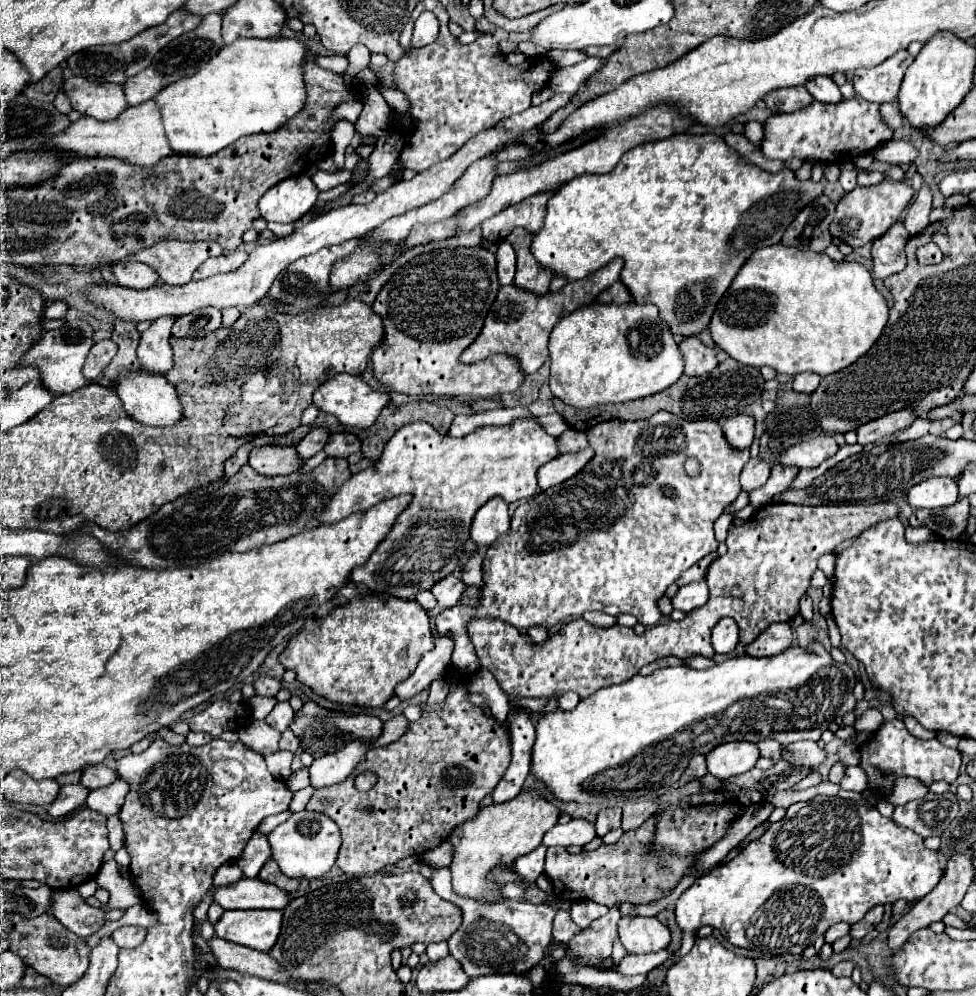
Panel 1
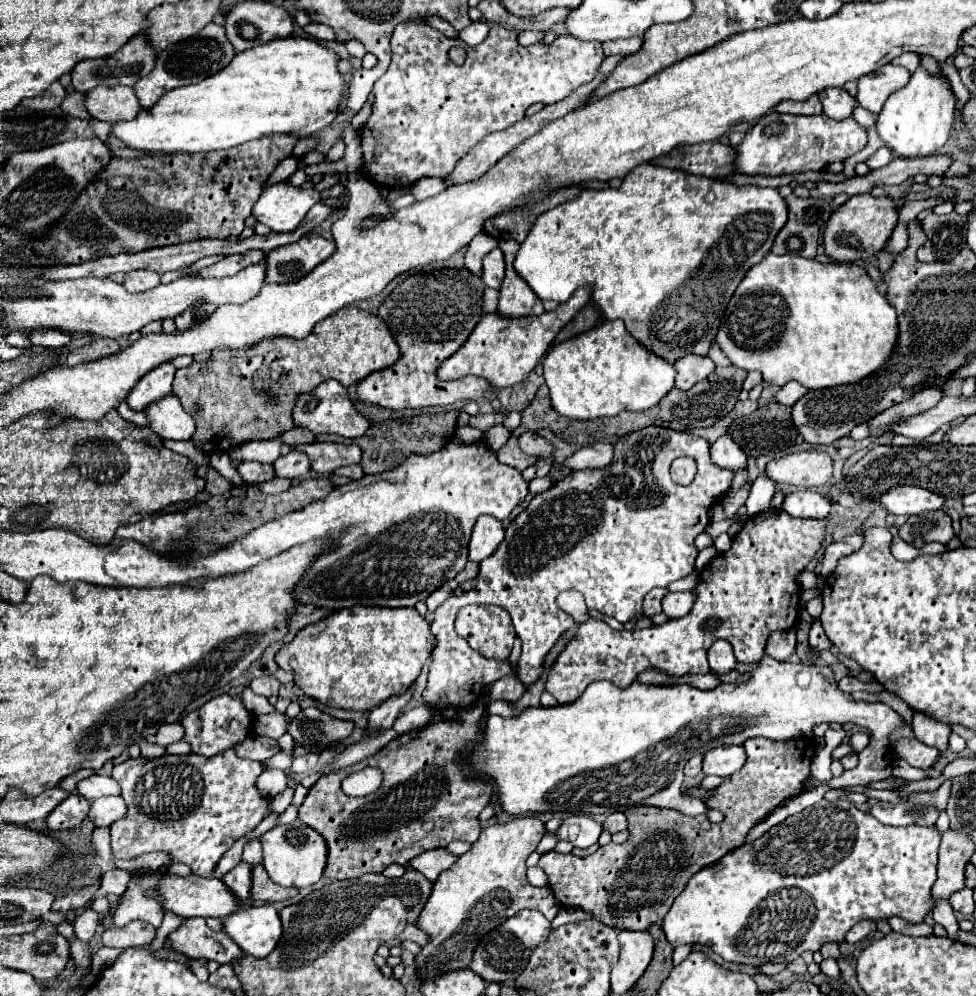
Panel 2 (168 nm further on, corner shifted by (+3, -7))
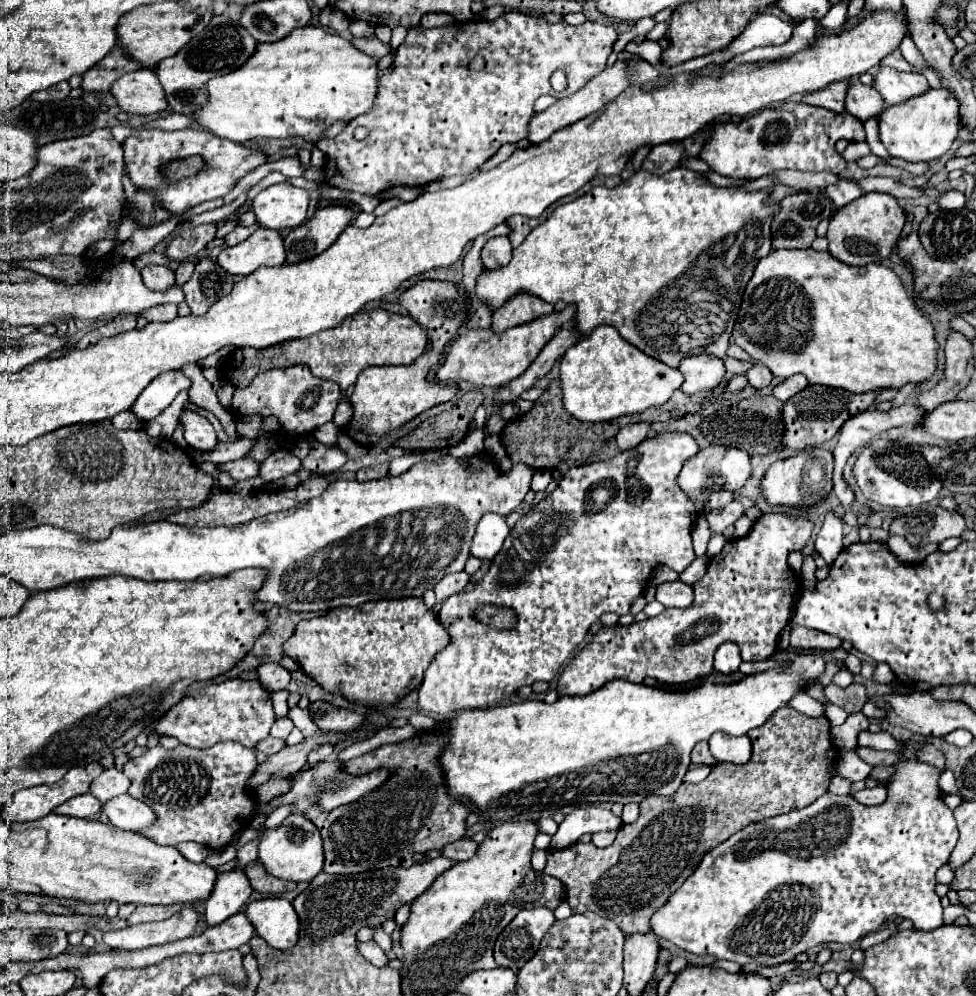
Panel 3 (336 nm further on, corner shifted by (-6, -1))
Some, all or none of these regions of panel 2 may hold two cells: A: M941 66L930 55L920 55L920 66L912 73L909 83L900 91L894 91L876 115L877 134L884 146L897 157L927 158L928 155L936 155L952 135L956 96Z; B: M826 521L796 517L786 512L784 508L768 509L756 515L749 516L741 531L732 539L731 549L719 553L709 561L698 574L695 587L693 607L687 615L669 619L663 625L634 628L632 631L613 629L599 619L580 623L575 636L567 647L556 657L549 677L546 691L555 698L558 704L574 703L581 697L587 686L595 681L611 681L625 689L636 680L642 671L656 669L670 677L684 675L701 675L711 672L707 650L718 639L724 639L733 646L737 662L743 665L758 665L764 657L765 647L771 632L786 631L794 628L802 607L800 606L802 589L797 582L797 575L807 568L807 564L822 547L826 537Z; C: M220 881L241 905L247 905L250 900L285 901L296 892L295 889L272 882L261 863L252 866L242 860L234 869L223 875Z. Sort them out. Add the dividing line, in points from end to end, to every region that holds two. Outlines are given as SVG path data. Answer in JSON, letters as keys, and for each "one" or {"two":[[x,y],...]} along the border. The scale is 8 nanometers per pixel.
{"A":{"two":[[920,66],[936,77],[945,78]]},"B":"one","C":{"two":[[252,866],[250,870],[251,886],[249,894],[251,899]]}}

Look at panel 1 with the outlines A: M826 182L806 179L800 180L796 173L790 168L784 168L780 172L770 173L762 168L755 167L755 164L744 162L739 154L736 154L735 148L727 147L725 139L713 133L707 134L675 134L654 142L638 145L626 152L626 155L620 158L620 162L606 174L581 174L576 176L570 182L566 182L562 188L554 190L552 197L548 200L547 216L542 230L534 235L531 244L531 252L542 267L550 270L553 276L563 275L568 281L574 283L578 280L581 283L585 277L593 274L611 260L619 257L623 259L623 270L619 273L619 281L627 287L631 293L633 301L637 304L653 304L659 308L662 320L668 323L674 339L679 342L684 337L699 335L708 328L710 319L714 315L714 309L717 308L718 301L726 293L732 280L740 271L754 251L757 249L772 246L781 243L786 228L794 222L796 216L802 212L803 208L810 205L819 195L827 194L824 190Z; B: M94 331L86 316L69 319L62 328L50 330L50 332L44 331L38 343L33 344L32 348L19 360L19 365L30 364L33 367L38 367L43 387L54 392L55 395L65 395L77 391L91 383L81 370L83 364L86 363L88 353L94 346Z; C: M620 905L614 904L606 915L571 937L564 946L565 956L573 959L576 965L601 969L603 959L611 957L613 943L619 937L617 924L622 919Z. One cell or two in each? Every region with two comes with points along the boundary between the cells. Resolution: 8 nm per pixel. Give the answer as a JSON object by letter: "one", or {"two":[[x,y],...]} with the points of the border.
{"A":"one","B":"one","C":"one"}

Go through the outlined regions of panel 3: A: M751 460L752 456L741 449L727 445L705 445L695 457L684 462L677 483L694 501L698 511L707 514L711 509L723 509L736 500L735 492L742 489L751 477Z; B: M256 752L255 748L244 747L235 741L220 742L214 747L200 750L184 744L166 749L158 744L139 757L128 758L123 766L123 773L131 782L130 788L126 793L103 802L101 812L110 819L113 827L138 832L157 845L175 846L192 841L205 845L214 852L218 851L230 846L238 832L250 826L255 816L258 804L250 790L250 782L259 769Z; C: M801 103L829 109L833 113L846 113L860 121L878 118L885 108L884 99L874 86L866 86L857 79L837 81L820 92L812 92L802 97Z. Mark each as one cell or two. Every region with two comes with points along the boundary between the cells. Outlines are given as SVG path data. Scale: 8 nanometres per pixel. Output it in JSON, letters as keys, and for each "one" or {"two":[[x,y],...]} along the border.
{"A":{"two":[[734,493],[724,488],[713,490],[707,496],[706,501],[711,508]]},"B":{"two":[[127,792],[144,802],[151,809],[155,817],[149,825],[137,831]]},"C":{"two":[[850,81],[844,94],[845,109]]}}

